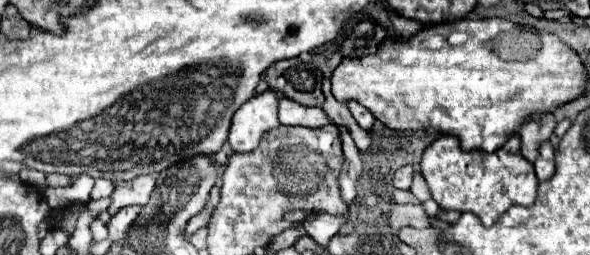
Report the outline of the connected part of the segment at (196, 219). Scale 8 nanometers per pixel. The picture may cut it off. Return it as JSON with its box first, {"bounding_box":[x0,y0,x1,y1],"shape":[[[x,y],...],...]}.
{"bounding_box":[187,186,219,236],"shape":[[[215,186],[215,188],[211,190],[211,198],[209,198],[207,208],[205,208],[201,214],[197,214],[197,216],[193,216],[193,218],[189,220],[189,224],[187,224],[187,236],[195,234],[199,228],[207,226],[207,222],[209,222],[209,218],[211,218],[211,214],[213,214],[213,210],[215,210],[215,206],[217,206],[217,198],[219,198],[219,188]]]}

